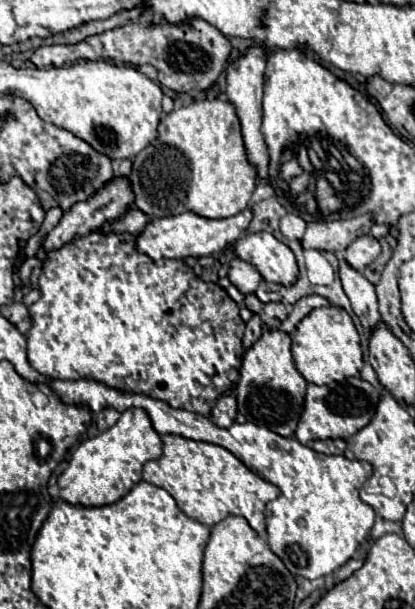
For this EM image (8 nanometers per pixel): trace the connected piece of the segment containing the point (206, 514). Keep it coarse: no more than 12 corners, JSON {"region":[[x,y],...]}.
{"region":[[161,435],[143,481],[211,527],[241,515],[267,539],[279,487],[219,445]]}

